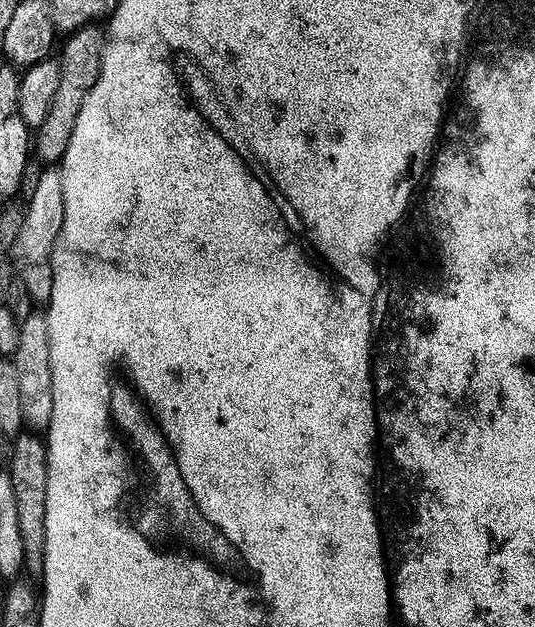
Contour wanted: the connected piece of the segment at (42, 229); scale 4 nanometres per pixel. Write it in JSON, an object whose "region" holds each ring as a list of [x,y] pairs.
{"region":[[[53,167],[45,170],[37,179],[28,203],[25,203],[24,227],[21,229],[21,246],[25,255],[25,275],[29,297],[35,303],[45,303],[53,291],[54,269],[60,252],[63,229],[63,187],[60,172]]]}

